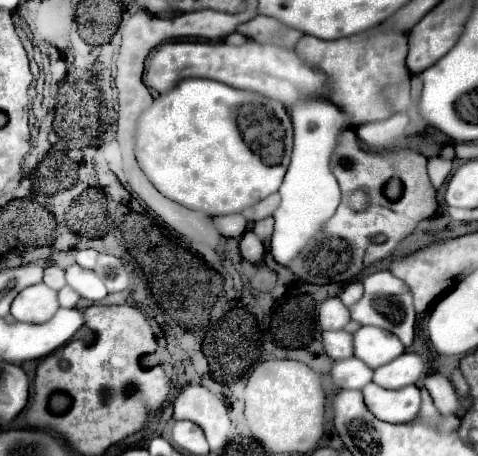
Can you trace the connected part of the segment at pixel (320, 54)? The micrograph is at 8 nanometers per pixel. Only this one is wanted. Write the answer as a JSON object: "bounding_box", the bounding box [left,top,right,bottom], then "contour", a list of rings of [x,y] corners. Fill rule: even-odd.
{"bounding_box":[296,30,408,124],"contour":[[[370,30],[364,34],[338,38],[338,40],[320,40],[316,36],[302,36],[296,44],[296,52],[310,66],[322,70],[328,76],[328,84],[332,90],[332,102],[342,108],[342,112],[350,114],[354,124],[366,124],[376,120],[386,120],[392,112],[384,108],[384,100],[380,88],[386,84],[396,84],[408,76],[406,54],[408,54],[408,36],[404,32],[388,30],[378,32]]]}

